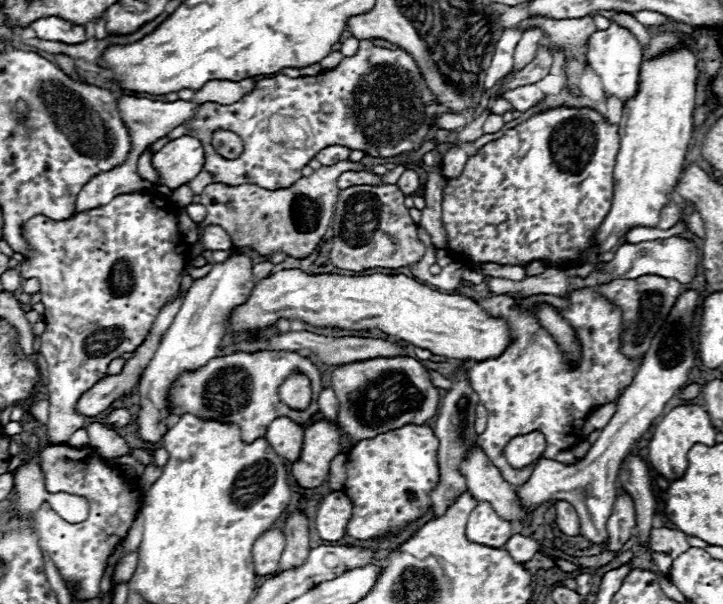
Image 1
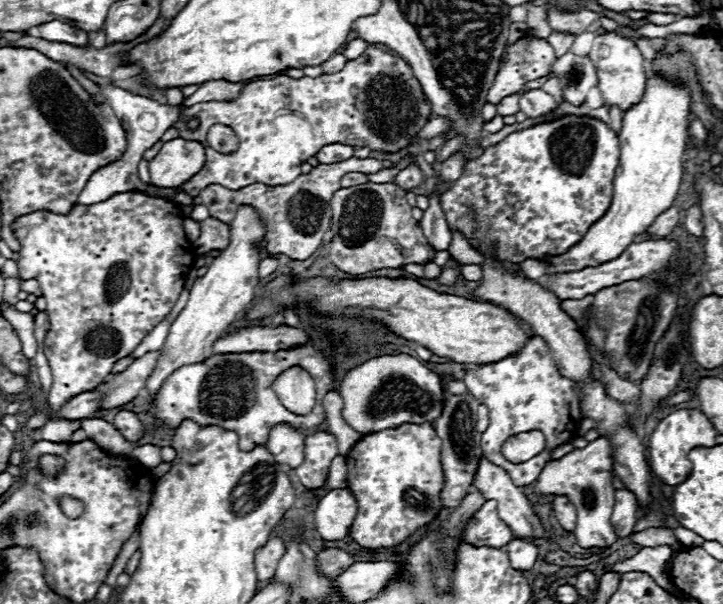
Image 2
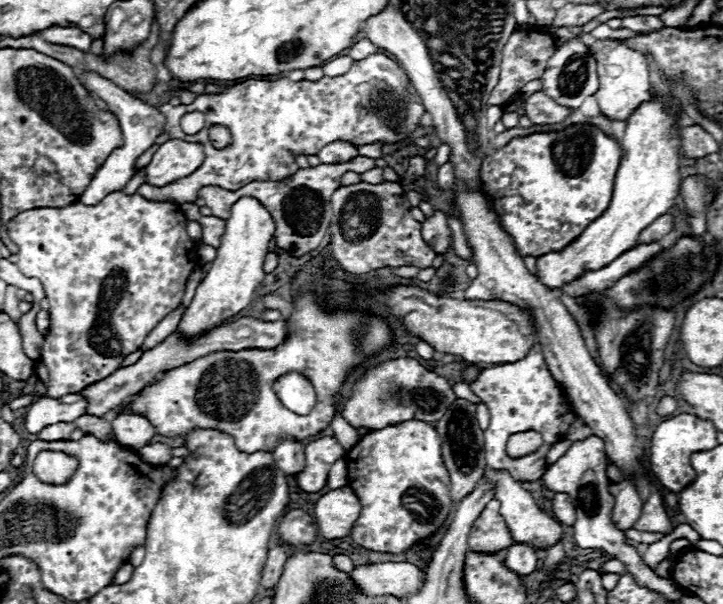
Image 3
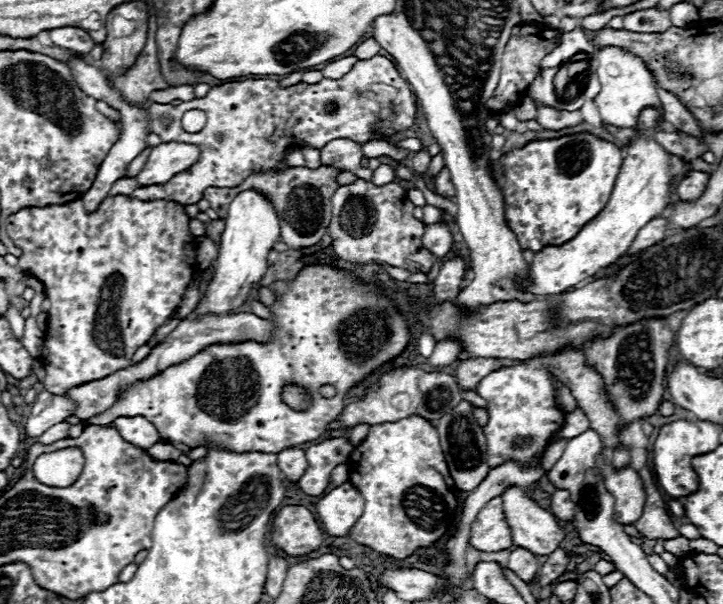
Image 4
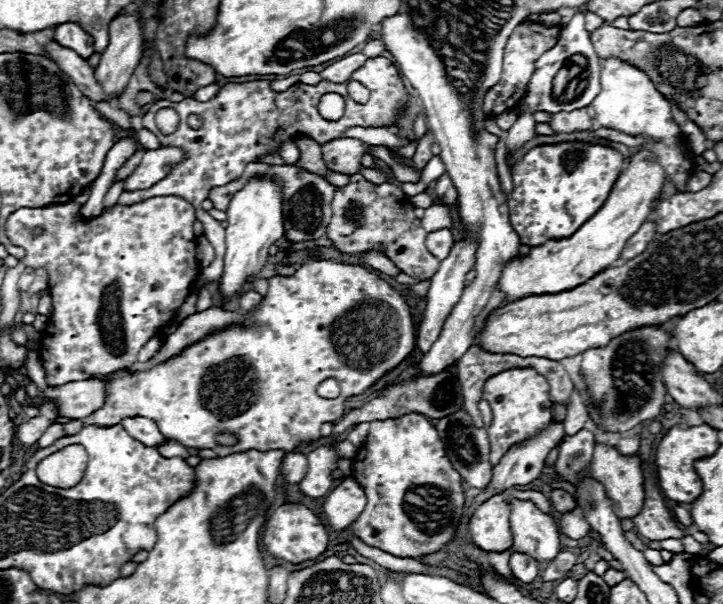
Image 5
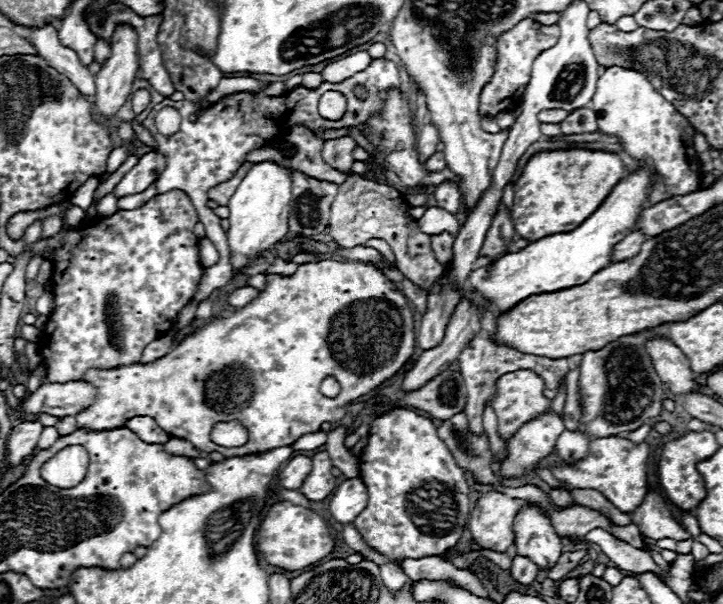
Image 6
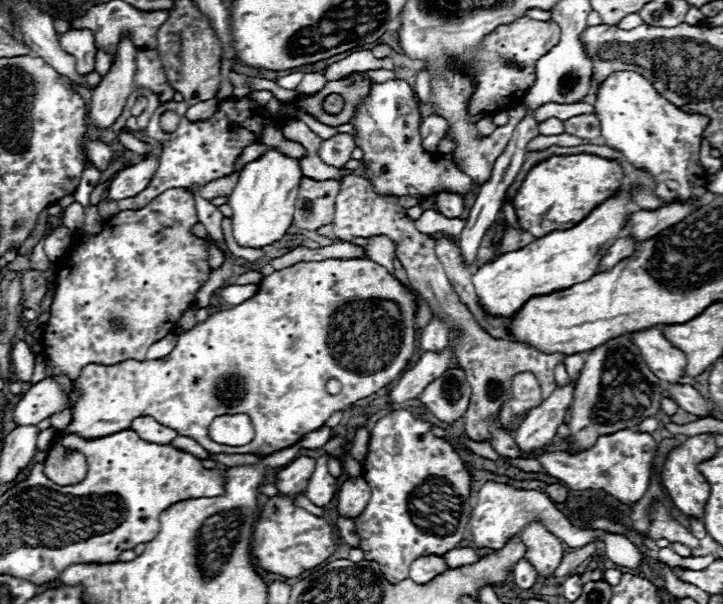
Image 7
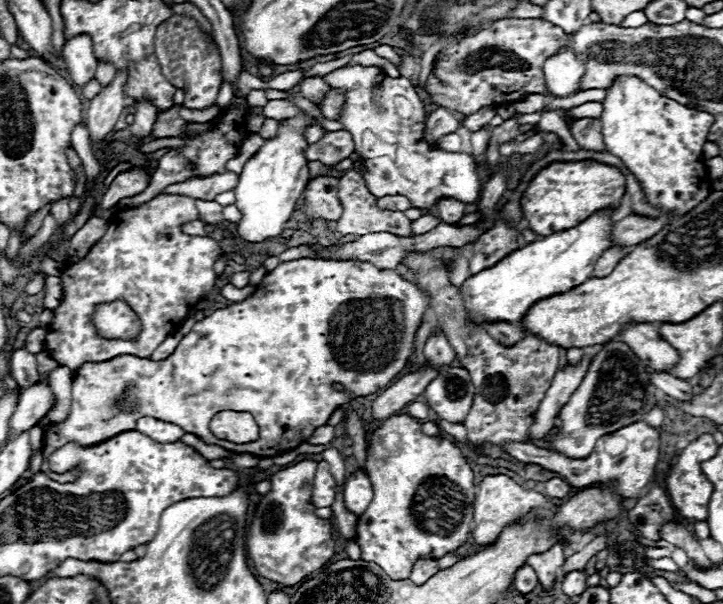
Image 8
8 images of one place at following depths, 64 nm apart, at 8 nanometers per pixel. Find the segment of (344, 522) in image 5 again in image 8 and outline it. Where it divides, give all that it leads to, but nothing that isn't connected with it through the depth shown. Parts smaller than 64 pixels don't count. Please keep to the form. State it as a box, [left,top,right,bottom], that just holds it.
[344,468,374,516]

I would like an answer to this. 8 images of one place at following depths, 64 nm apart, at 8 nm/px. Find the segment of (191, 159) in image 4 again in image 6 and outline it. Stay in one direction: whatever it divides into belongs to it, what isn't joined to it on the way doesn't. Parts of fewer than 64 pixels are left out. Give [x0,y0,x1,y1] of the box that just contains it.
[114,152,166,198]

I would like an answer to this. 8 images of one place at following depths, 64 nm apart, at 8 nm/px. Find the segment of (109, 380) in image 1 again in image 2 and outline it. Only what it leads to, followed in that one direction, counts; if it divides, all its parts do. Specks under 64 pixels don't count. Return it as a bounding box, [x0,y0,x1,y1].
[60,392,100,420]

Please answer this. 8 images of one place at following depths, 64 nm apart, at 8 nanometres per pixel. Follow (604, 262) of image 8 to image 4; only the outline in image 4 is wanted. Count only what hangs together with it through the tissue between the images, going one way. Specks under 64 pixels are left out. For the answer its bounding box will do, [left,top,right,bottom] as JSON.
[626,218,666,254]

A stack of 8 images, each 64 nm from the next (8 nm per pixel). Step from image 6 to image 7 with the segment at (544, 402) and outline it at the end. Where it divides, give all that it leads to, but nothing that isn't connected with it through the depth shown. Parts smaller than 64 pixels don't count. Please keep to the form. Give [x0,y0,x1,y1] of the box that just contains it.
[500,372,542,424]

